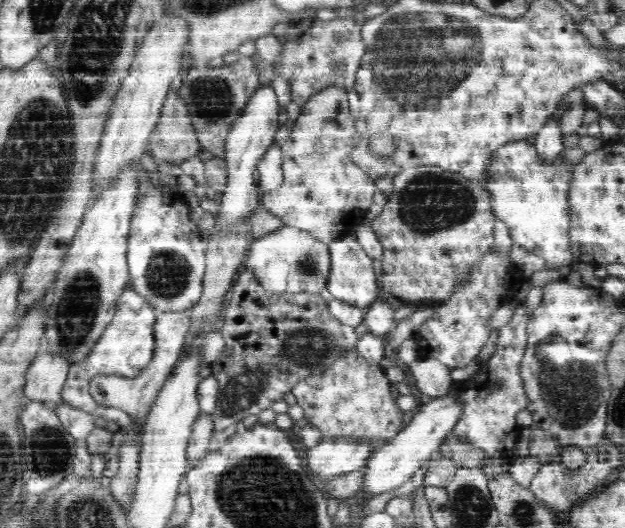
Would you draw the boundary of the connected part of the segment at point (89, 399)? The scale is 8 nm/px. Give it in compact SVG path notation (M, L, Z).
M131 283L123 288L117 301L115 315L111 323L104 329L103 334L90 349L83 361L72 365L68 370L68 376L61 390L62 402L71 407L82 409L90 413L94 418L103 417L106 420L115 421L120 429L133 430L138 427L138 421L131 413L125 410L107 407L98 404L90 394L90 381L95 375L123 375L127 378L136 378L150 365L155 357L156 337L154 334L154 323L158 313L150 305L147 298L143 298Z

